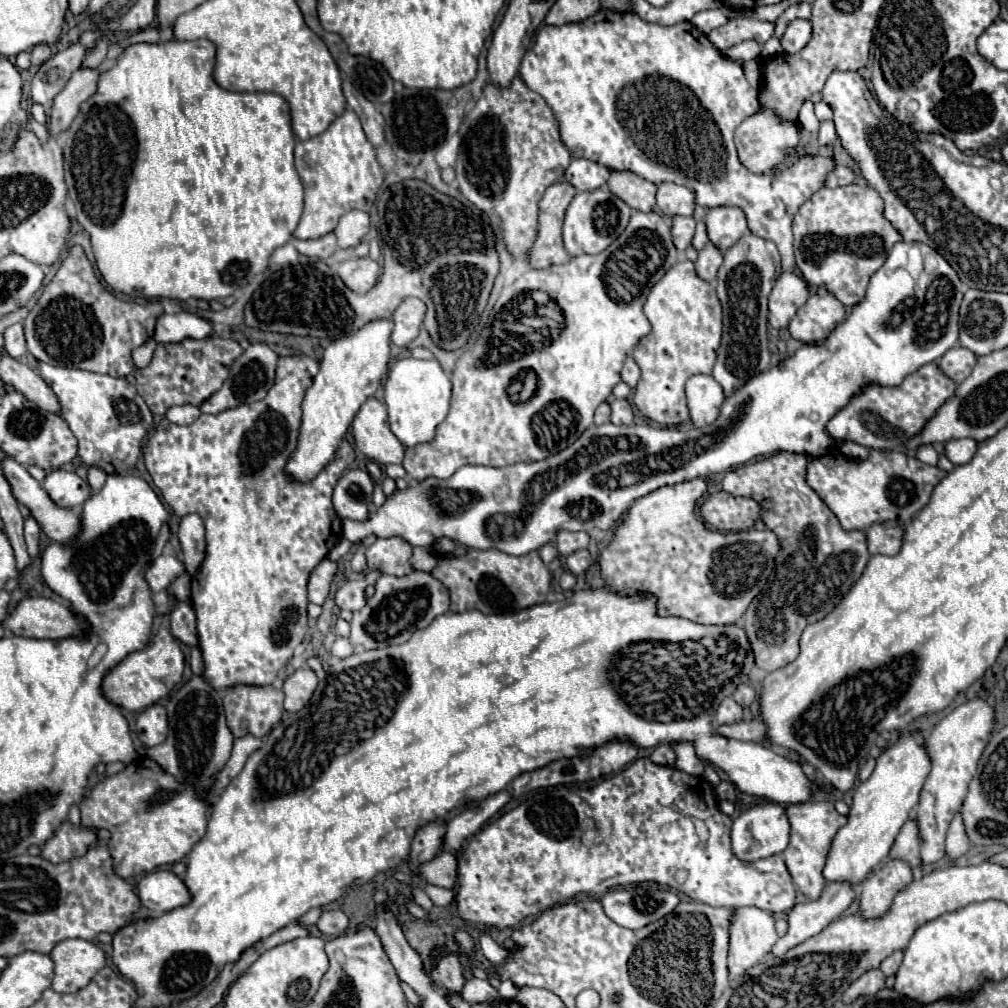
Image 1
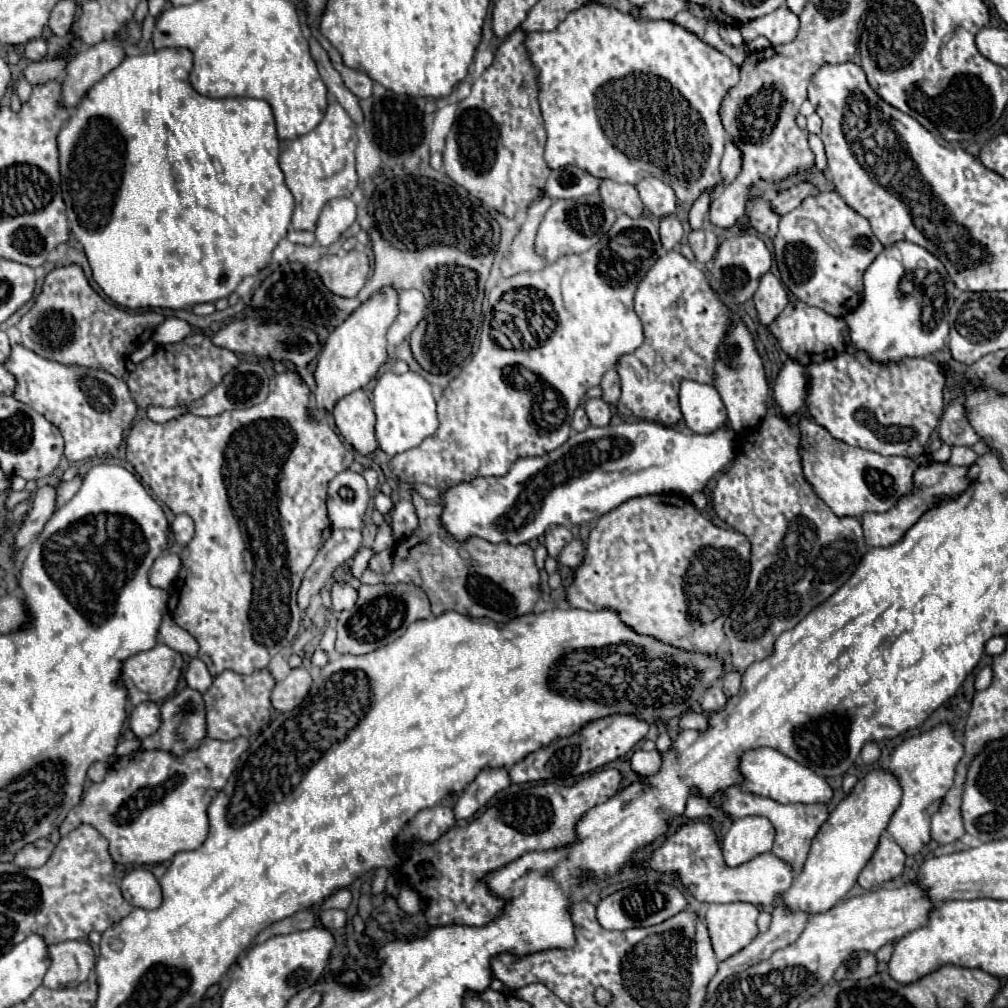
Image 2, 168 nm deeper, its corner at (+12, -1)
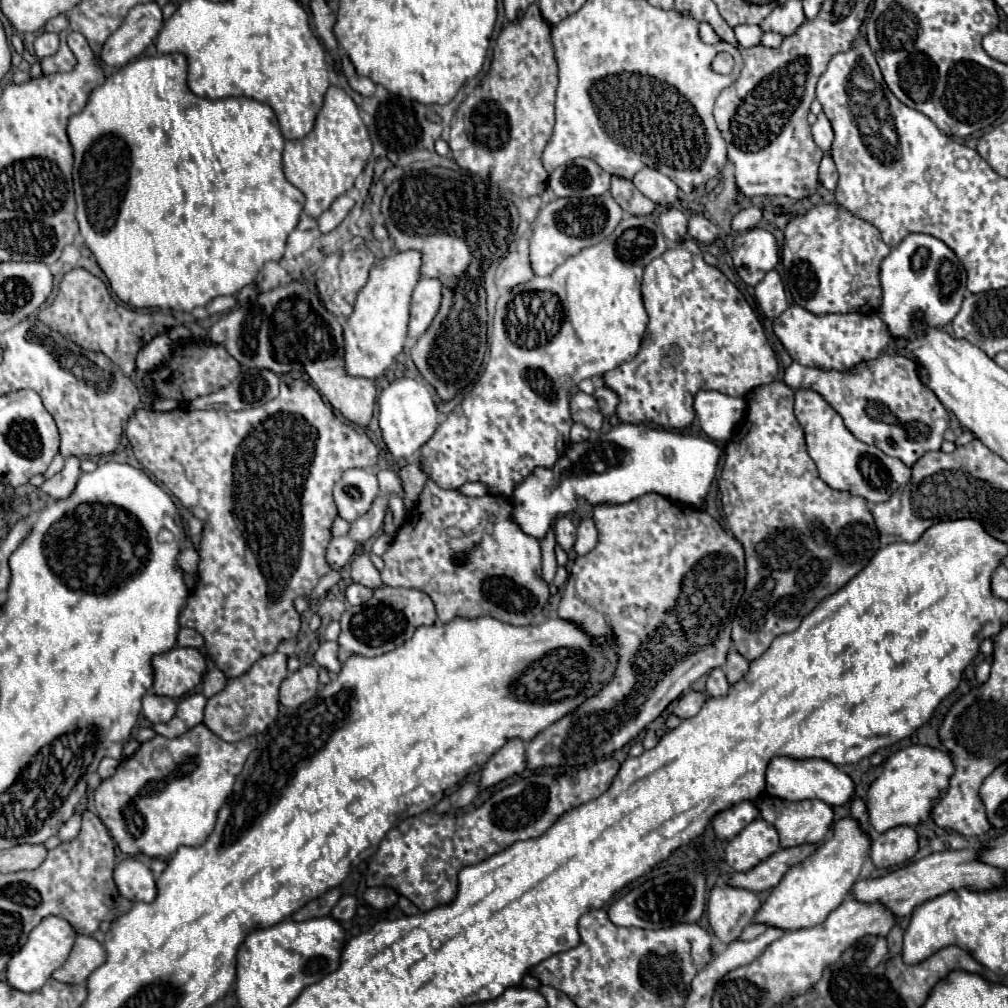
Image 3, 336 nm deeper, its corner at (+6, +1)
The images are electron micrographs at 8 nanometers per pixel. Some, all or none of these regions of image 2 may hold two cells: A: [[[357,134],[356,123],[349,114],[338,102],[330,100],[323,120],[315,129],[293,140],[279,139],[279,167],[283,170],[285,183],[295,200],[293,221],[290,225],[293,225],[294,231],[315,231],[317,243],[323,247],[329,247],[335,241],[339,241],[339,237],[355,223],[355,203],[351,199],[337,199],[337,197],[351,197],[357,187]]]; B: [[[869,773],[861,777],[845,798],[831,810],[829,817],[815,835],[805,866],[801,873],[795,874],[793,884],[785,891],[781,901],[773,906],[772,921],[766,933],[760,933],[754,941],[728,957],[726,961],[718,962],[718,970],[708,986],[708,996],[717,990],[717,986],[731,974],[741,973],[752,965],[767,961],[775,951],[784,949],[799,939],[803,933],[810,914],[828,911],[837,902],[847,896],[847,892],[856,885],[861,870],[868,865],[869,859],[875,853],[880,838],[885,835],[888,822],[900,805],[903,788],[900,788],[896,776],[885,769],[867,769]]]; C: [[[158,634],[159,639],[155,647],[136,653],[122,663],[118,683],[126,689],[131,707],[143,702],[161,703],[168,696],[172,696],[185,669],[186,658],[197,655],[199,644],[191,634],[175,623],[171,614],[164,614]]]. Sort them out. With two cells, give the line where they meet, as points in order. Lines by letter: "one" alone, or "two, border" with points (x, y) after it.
A: two, border (336, 199), (330, 200), (320, 211), (315, 230)
B: two, border (782, 902), (788, 907), (795, 910), (805, 910), (809, 914)
C: two, border (158, 641), (177, 650), (185, 658)

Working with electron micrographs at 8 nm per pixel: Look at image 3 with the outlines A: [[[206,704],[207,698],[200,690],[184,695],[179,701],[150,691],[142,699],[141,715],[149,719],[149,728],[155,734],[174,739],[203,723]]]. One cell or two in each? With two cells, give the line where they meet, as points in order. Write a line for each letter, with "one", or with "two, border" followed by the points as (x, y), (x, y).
A: two, border (178, 701), (174, 713), (168, 720), (149, 725)

